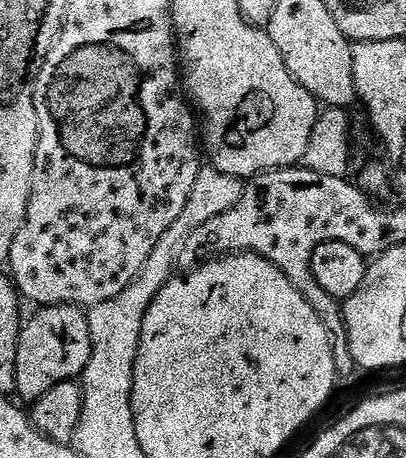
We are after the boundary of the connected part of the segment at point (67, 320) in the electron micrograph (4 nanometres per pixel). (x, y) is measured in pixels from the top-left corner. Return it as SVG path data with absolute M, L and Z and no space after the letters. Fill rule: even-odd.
M53 303L51 307L40 307L32 320L20 329L18 341L18 381L16 395L21 400L40 399L54 385L79 380L90 361L92 342L87 314L79 307L68 303Z

